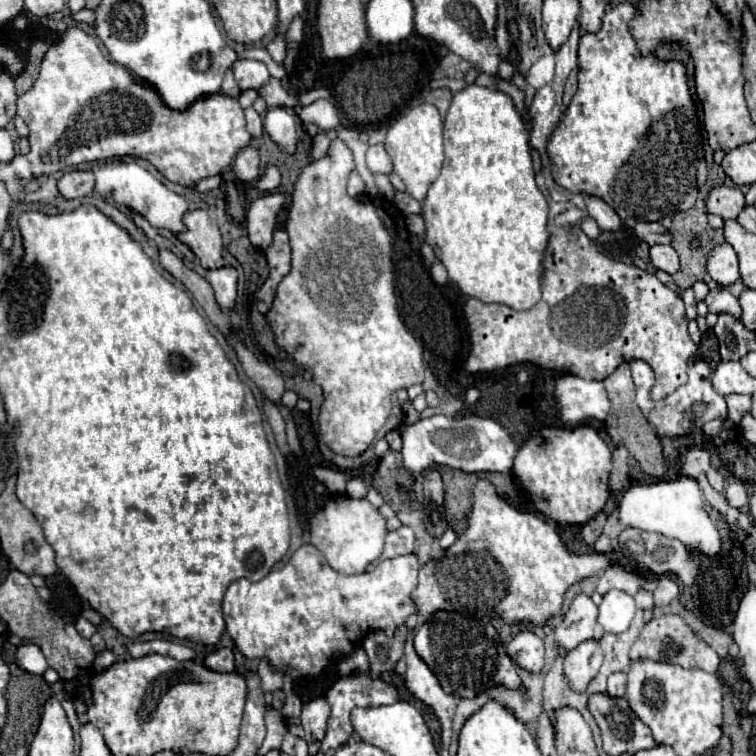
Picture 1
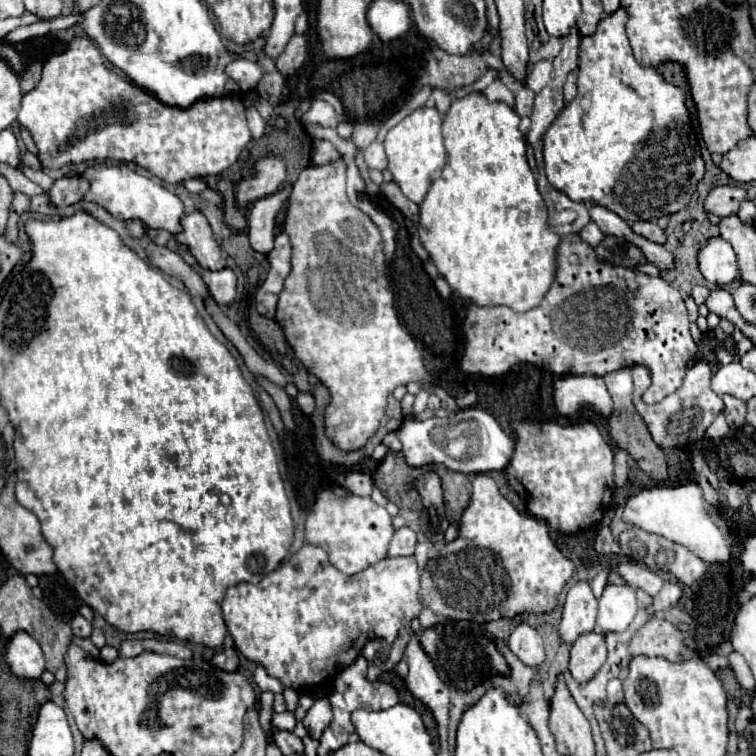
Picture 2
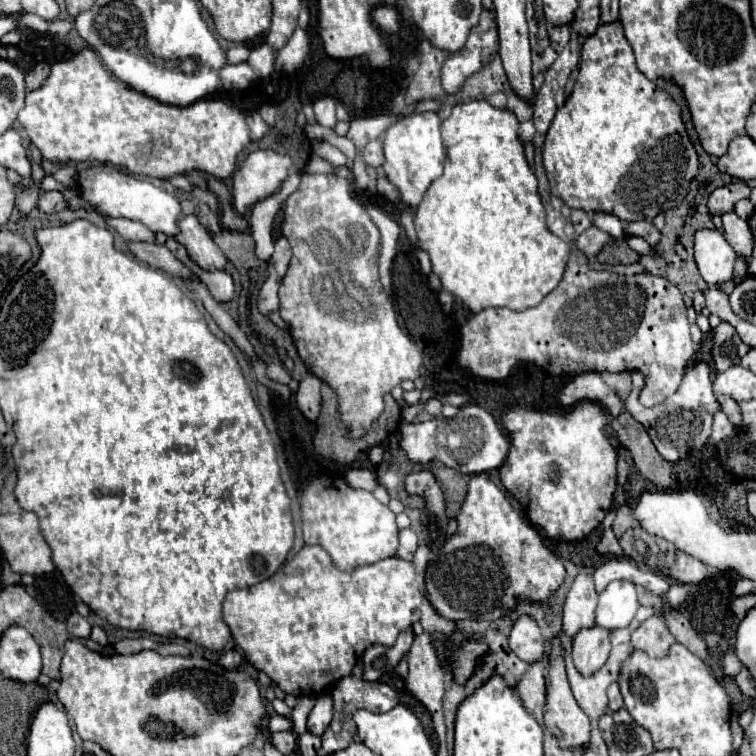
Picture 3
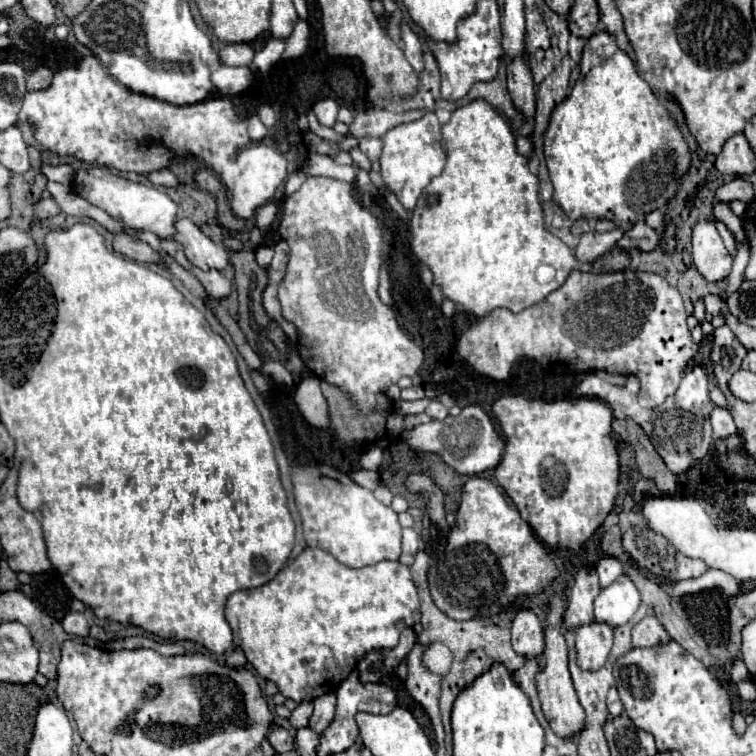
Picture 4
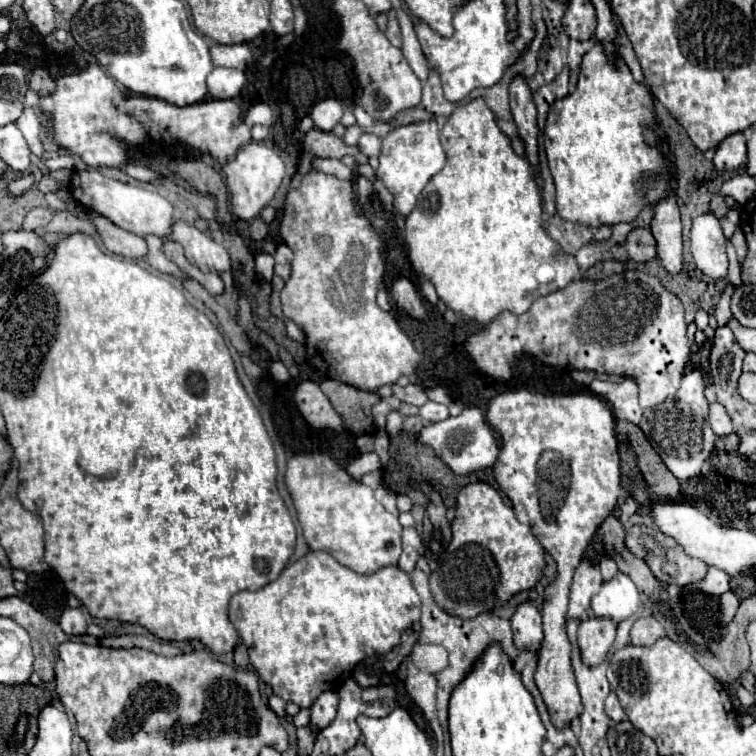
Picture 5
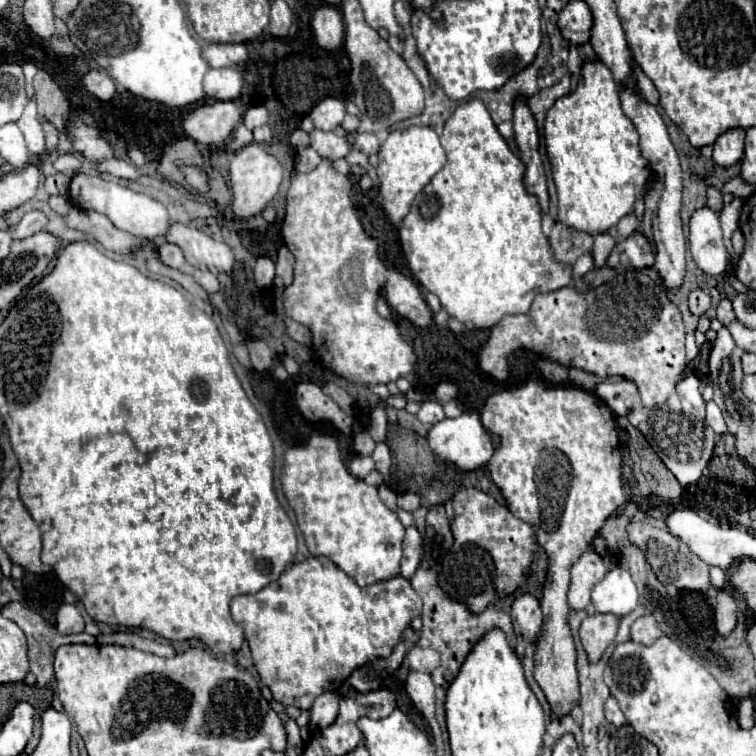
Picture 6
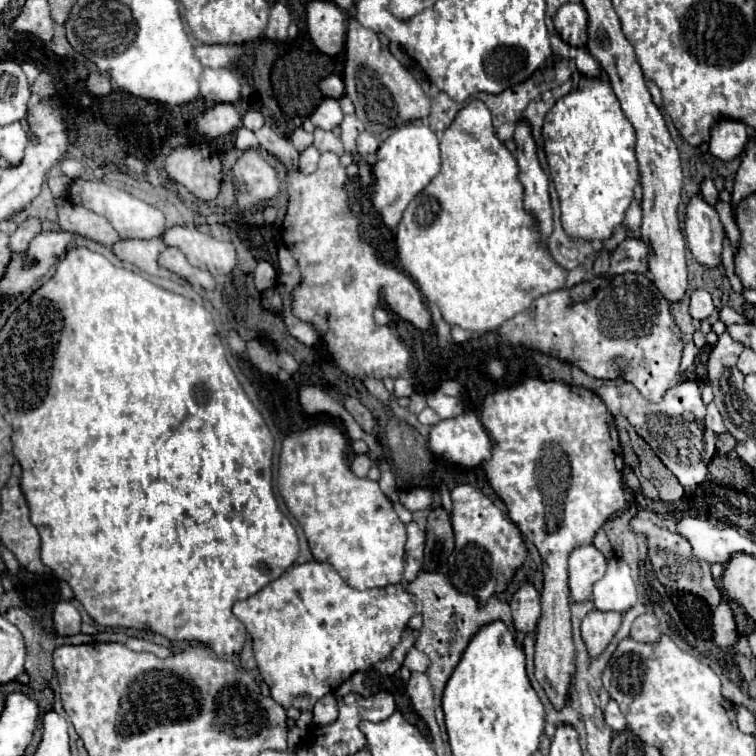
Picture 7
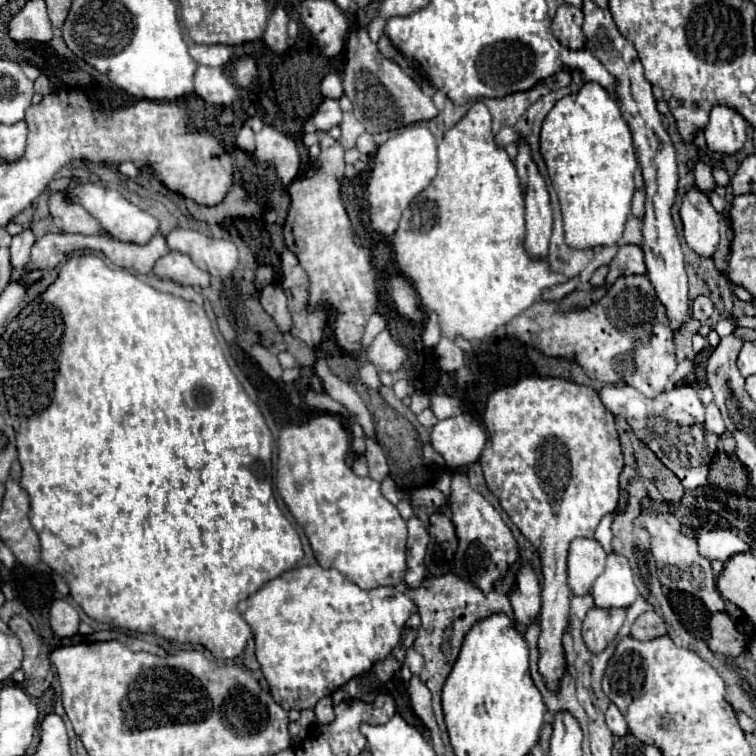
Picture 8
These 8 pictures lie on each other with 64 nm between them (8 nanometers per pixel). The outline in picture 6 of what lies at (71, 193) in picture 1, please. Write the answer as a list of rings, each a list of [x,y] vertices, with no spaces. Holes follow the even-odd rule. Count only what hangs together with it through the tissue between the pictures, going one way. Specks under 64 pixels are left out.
[[[32,210],[32,212],[28,212],[28,214],[20,220],[20,224],[16,226],[16,230],[12,232],[12,238],[26,238],[26,236],[32,236],[32,234],[44,230],[46,222],[48,222],[48,218],[46,218],[44,212]]]

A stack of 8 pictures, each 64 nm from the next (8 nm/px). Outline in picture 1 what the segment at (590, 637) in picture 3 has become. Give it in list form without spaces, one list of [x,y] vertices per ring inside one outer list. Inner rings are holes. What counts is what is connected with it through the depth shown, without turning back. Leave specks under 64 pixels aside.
[[[596,640],[582,642],[564,658],[564,678],[574,692],[584,692],[602,664],[602,650]]]

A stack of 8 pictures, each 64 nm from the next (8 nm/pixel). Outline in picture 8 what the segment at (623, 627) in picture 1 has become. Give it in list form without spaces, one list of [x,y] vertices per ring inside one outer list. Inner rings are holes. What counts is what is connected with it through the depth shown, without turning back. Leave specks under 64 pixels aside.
[[[608,554],[604,574],[592,586],[592,598],[598,608],[628,608],[638,598],[628,560],[620,554]]]

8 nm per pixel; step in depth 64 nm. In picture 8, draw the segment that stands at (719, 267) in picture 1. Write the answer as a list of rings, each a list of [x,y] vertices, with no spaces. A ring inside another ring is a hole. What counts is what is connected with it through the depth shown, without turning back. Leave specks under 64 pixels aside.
[[[698,188],[688,190],[680,206],[686,244],[704,258],[712,258],[720,242],[720,218],[708,196]]]

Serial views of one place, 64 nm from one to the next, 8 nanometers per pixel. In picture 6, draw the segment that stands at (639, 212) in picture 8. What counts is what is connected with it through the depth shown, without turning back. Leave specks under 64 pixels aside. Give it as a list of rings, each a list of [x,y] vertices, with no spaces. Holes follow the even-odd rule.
[[[634,214],[624,216],[624,218],[618,222],[618,226],[616,226],[616,230],[618,230],[616,240],[618,240],[618,242],[620,242],[620,240],[624,240],[624,238],[626,238],[628,234],[632,234],[636,228],[638,228],[638,218],[636,218]]]

